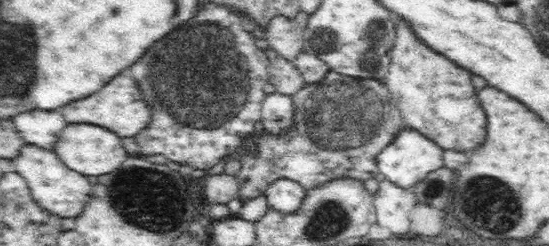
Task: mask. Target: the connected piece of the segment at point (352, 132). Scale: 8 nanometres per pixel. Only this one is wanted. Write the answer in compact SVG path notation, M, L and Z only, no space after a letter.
M330 70L321 81L305 84L291 99L297 122L293 121L285 133L271 135L259 128L243 139L243 144L261 147L261 157L249 158L240 151L238 160L242 166L237 178L241 203L259 197L278 179L291 179L310 190L337 178L363 182L379 175L375 157L383 153L383 148L404 126L401 110L389 97L383 82L356 79Z

